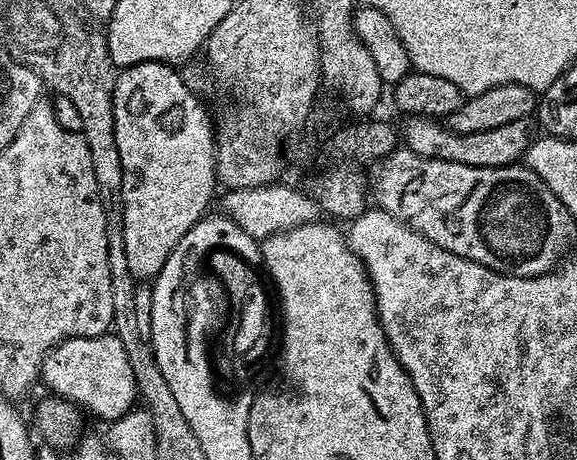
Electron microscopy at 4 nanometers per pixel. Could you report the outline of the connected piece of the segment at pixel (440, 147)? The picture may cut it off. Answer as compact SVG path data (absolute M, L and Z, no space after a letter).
M409 117L405 122L408 123L405 124L404 130L402 126L402 142L407 149L413 150L423 158L446 160L454 164L470 164L474 168L498 168L519 163L534 141L533 123L527 118L513 120L511 124L499 128L489 128L486 132L465 134L449 130L443 121L435 118Z

